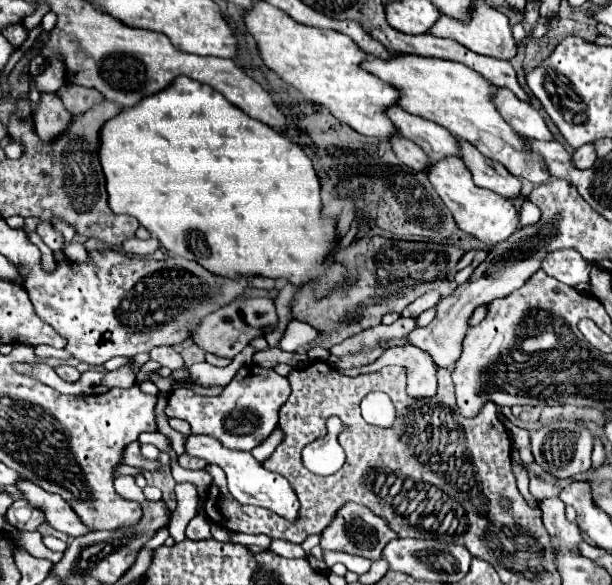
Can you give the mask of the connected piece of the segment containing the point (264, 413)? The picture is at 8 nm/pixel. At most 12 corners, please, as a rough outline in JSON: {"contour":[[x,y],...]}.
{"contour":[[244,366],[218,396],[178,388],[164,414],[232,450],[278,426],[288,378]]}

